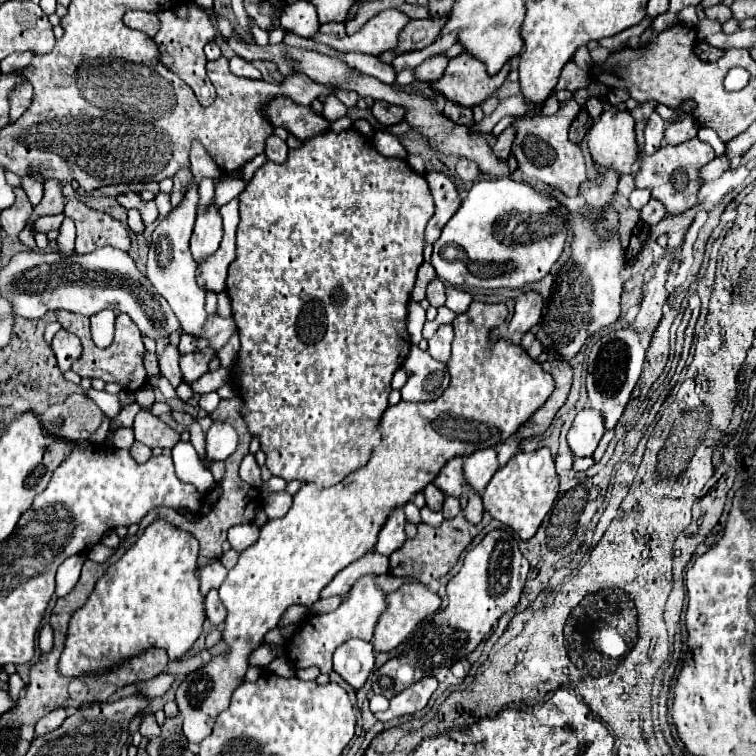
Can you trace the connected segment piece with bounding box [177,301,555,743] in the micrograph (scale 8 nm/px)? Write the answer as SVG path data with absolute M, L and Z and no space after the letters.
M473 301L469 311L457 315L453 319L455 339L451 357L447 361L447 369L451 375L451 385L443 391L443 395L431 403L411 403L401 401L391 405L381 421L383 445L371 455L369 463L349 475L335 487L317 489L315 483L305 483L293 495L293 505L283 519L269 521L255 545L245 549L239 557L239 563L229 571L225 583L219 587L219 599L227 607L225 631L223 641L229 645L227 657L213 657L209 665L189 673L185 681L177 689L177 705L179 715L183 719L183 733L191 743L201 743L207 735L211 735L211 727L219 715L219 711L227 709L231 693L235 687L241 685L243 675L247 671L247 657L255 651L265 633L277 627L281 615L291 605L305 605L311 607L319 601L321 589L347 565L357 561L359 557L371 553L377 543L377 535L385 521L389 519L391 511L403 507L405 503L413 501L413 497L423 491L433 479L439 475L443 465L451 457L467 457L477 449L495 447L517 433L517 429L547 401L547 397L555 389L555 381L543 367L529 357L529 353L521 345L513 345L503 335L491 345L491 329L503 327L507 319L507 305L487 305L481 301Z

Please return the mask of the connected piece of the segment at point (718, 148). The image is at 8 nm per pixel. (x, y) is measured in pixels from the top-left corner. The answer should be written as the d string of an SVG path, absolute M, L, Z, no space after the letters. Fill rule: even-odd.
M701 127L697 137L699 137L701 141L709 143L709 145L715 149L715 155L723 155L723 153L725 153L725 143L719 139L719 135L717 135L713 129L709 129L709 127Z

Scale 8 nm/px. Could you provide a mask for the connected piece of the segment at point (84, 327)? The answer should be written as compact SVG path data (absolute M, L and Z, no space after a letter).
M59 311L57 313L57 321L63 325L63 329L75 333L81 339L81 343L83 343L83 353L71 367L79 377L89 377L89 379L99 377L105 383L119 383L121 389L129 391L129 393L139 391L147 383L147 373L145 373L145 367L143 367L143 351L145 351L145 347L143 347L143 341L141 341L141 331L131 321L131 317L127 317L123 313L117 315L115 341L113 341L113 345L109 349L99 349L93 343L91 333L89 333L89 317L67 313L67 311Z

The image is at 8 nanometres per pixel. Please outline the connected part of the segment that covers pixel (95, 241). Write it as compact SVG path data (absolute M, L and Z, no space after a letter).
M71 199L65 205L65 215L71 217L77 225L77 241L75 241L77 253L89 253L95 247L103 245L111 245L121 251L131 249L129 231L107 213L89 209L81 201Z

